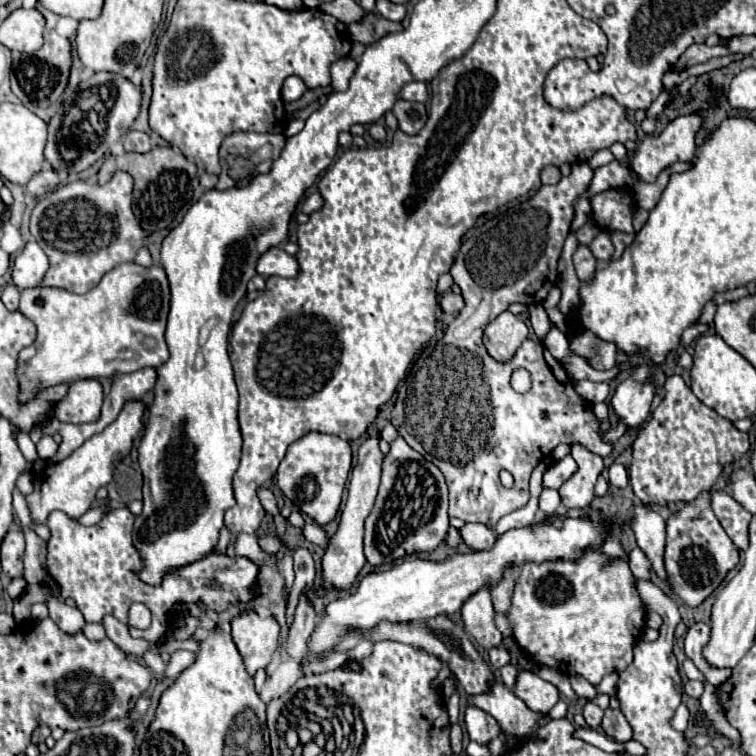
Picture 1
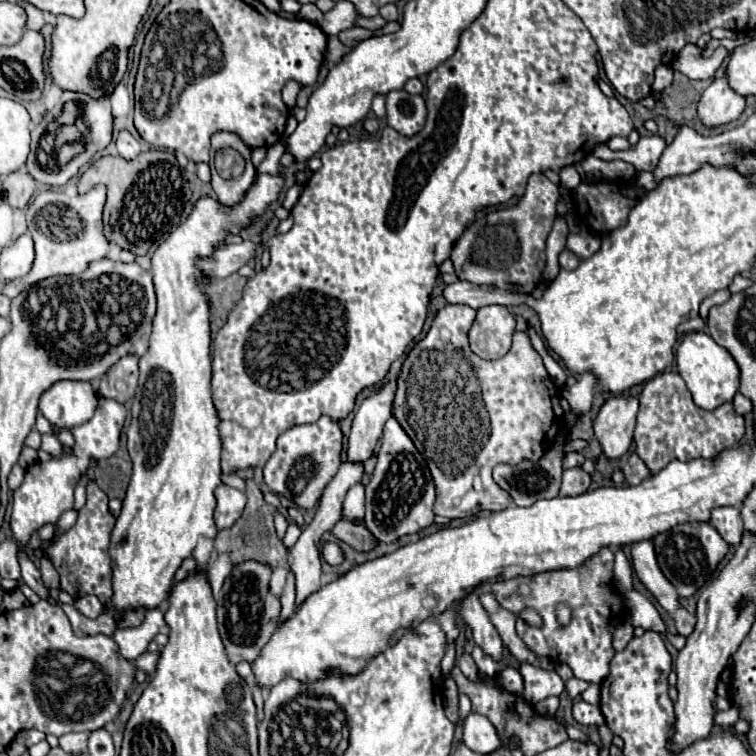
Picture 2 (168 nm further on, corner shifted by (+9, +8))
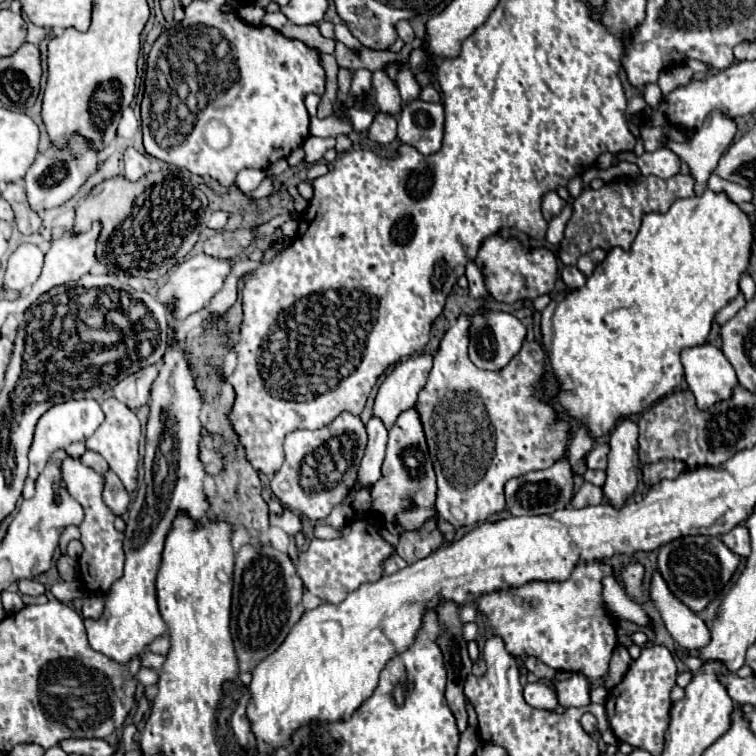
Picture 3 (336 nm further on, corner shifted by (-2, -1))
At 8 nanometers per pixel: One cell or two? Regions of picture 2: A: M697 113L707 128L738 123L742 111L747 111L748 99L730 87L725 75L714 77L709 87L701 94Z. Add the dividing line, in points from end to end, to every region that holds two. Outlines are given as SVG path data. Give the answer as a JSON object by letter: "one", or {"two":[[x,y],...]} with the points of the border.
{"A":"one"}

